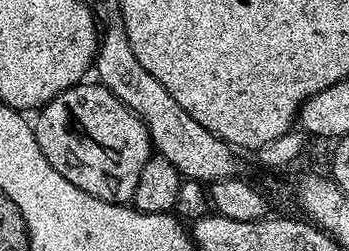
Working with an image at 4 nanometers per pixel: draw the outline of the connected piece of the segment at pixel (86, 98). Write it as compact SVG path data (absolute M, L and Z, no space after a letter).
M80 82L72 88L67 88L61 94L57 94L49 103L38 109L36 116L39 117L33 120L37 146L41 146L41 154L45 154L45 158L49 158L53 170L57 170L57 174L61 174L61 178L69 178L69 182L73 182L73 186L85 190L85 194L93 194L93 198L101 198L110 204L127 204L128 202L134 201L135 191L137 190L137 178L141 178L141 170L144 168L147 159L153 154L150 134L147 132L146 126L141 122L139 115L123 105L104 84L98 82L92 82L92 84L87 83Z

